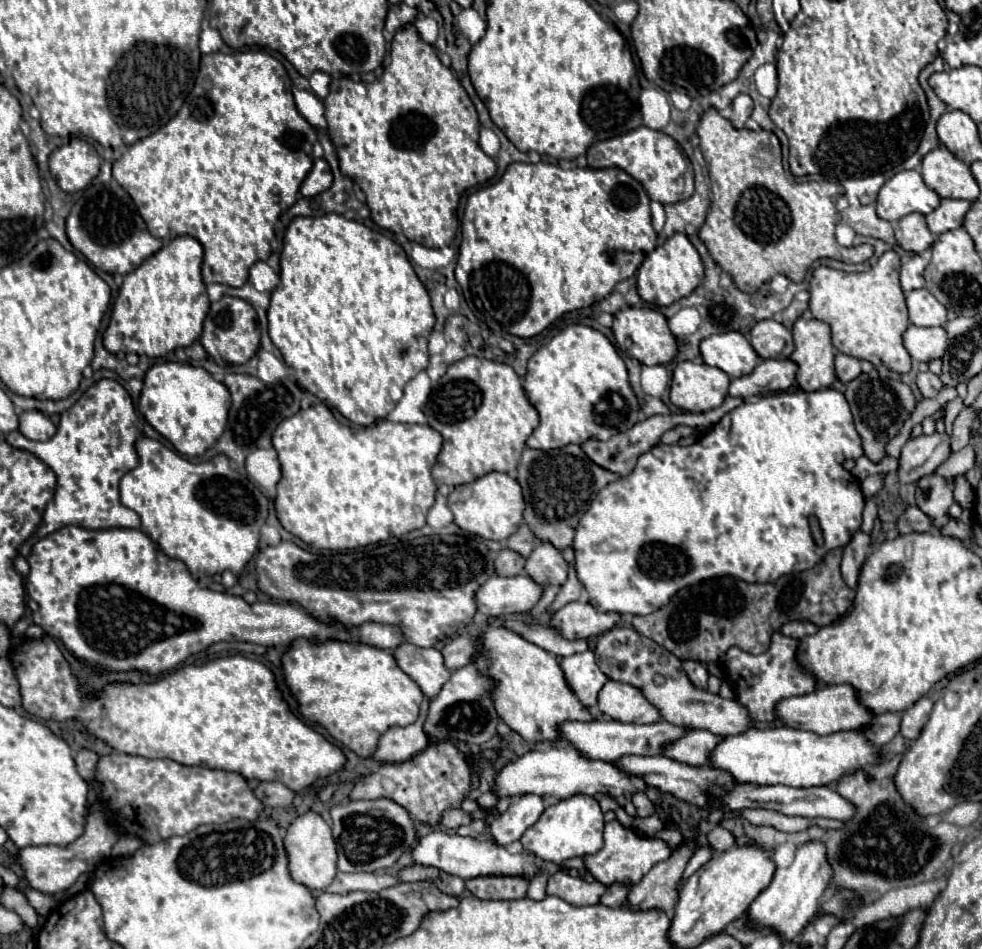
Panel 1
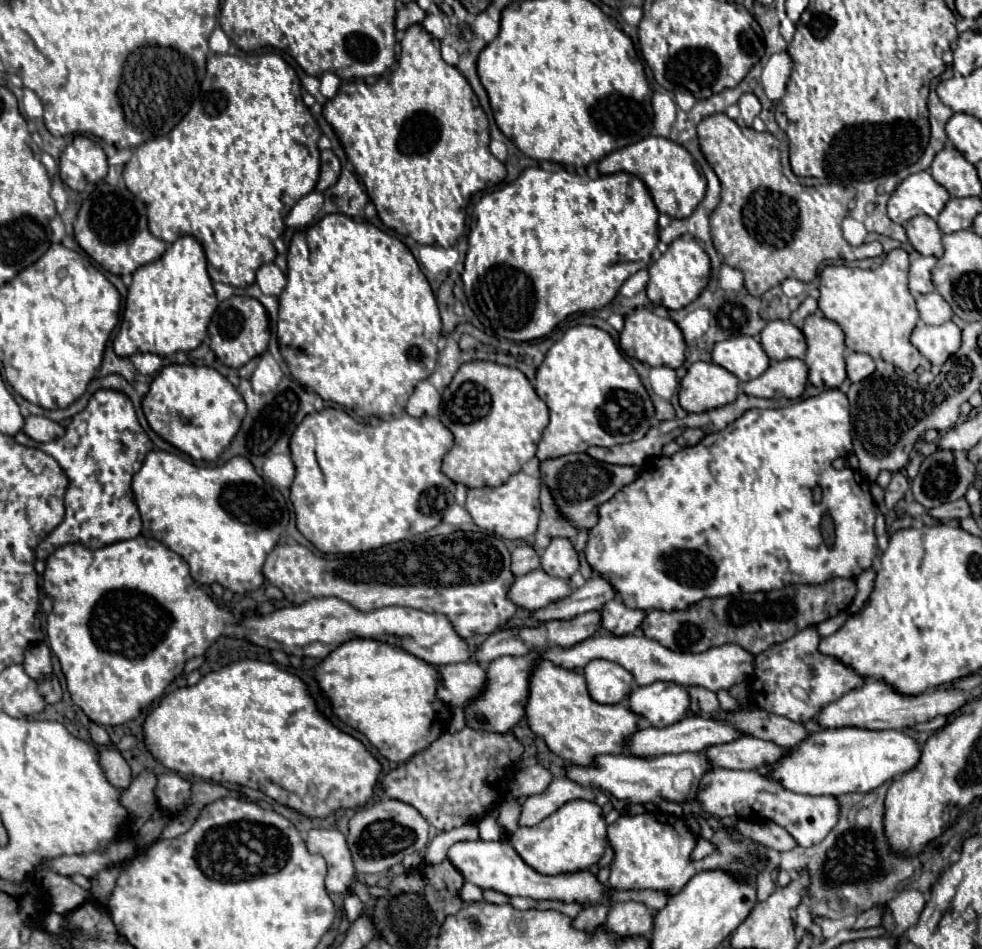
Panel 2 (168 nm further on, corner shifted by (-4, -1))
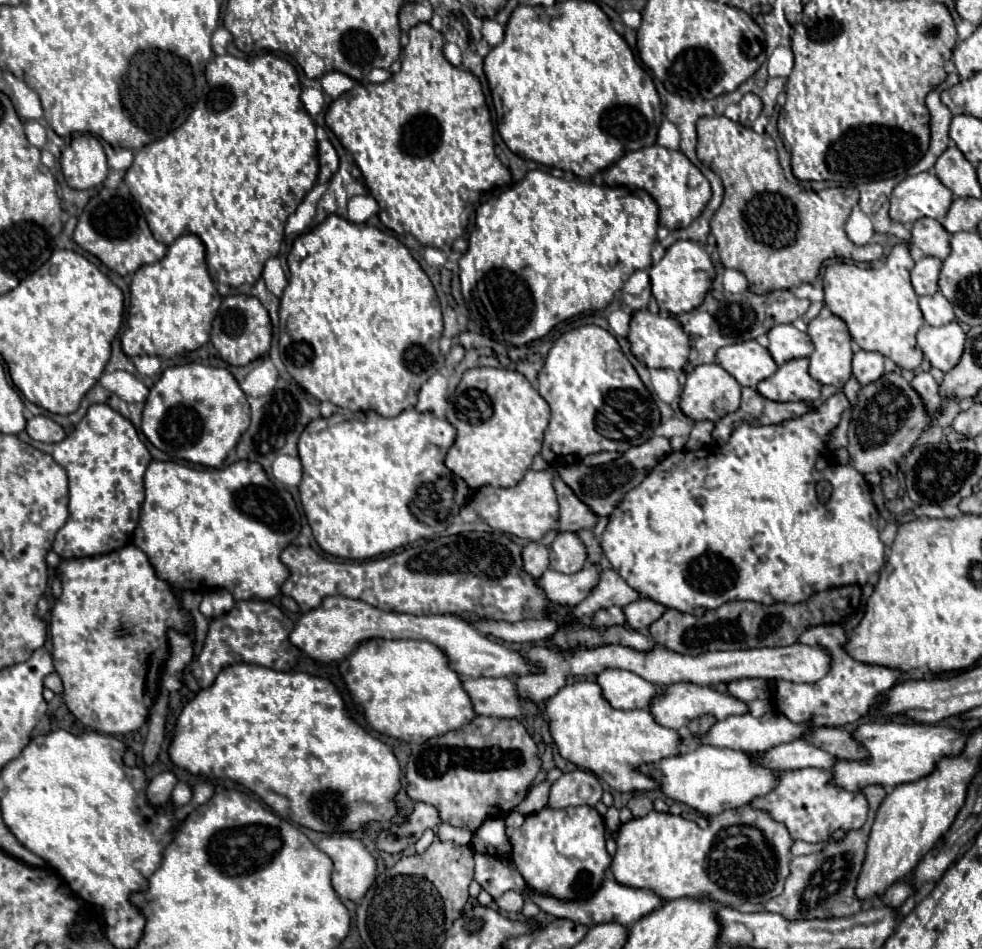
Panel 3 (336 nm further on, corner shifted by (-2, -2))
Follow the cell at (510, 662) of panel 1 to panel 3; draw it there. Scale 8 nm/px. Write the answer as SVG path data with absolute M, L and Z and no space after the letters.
M574 682L564 686L546 702L546 714L550 734L560 754L578 768L594 772L618 792L646 792L660 788L656 778L640 772L638 768L682 752L682 736L676 730L660 726L650 710L626 712L612 708L596 682Z

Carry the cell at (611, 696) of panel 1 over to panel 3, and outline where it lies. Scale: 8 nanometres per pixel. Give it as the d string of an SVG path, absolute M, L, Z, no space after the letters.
M672 684L672 686L666 686L664 694L662 696L656 696L654 702L652 702L652 714L654 714L654 720L666 728L674 728L674 730L682 730L690 720L694 718L700 718L702 714L710 714L714 716L716 720L724 720L728 716L734 716L734 714L746 714L748 712L748 704L718 690L718 688L710 688L710 686L698 686L698 684Z

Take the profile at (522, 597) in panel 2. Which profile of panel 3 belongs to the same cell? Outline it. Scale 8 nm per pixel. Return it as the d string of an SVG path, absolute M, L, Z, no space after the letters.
M586 564L580 572L570 576L548 568L538 582L554 604L576 606L594 590L594 586L598 584L600 572L602 572L600 564Z

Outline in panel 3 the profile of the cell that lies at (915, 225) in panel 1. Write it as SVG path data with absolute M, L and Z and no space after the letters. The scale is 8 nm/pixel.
M920 218L912 228L912 244L916 244L926 256L944 260L950 254L950 234L934 218Z

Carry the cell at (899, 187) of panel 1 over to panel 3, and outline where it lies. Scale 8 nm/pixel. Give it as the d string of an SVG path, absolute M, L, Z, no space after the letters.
M920 172L902 180L890 198L890 218L906 224L918 218L942 218L950 208L954 194L932 174Z

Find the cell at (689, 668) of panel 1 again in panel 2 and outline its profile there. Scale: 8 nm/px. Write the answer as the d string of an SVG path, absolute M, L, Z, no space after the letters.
M692 685L692 687L688 687L688 693L690 693L690 711L694 715L712 717L720 709L718 697L716 697L714 691L698 687L698 685Z

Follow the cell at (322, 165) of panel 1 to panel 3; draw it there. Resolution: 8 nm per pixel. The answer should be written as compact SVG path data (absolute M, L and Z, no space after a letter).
M322 140L318 144L318 162L320 162L318 182L330 180L330 176L338 170L338 154L336 154L334 146L328 140Z

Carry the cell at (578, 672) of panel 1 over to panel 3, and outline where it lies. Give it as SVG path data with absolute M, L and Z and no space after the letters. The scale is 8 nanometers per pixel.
M604 670L598 674L598 686L618 710L650 708L652 700L664 692L664 686L648 682L630 670Z

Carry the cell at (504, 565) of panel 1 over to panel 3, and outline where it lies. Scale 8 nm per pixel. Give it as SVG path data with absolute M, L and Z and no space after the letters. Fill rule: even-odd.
M530 542L524 552L522 552L522 560L524 560L524 570L534 576L534 578L540 578L544 574L544 568L548 570L550 568L550 550L546 548L544 550L544 544L540 542ZM544 552L546 552L546 566L544 566Z

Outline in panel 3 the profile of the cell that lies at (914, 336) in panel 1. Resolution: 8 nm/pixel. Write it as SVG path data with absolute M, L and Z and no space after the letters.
M950 322L938 328L924 324L916 338L924 358L928 358L930 364L942 372L950 372L960 362L966 342L966 334L958 322Z

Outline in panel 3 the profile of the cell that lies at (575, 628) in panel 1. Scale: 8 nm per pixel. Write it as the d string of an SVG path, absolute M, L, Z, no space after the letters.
M640 598L638 602L632 602L630 606L624 608L626 626L630 626L632 630L644 630L652 622L656 622L664 612L666 606L662 606L660 602L654 602L650 598Z

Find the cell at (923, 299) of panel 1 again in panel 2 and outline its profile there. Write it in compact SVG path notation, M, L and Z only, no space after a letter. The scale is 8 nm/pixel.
M936 291L926 293L926 295L918 295L916 297L916 307L918 307L920 319L926 325L942 325L942 323L952 319L950 305Z

